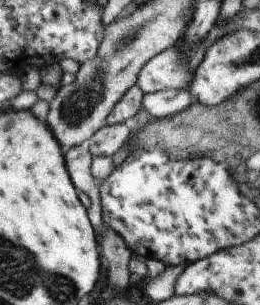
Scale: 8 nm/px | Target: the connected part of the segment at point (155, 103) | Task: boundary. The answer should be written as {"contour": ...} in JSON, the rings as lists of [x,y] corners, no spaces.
{"contour":[[[167,88],[152,94],[144,94],[141,107],[148,112],[150,119],[174,117],[190,105],[190,94],[186,89]]]}

